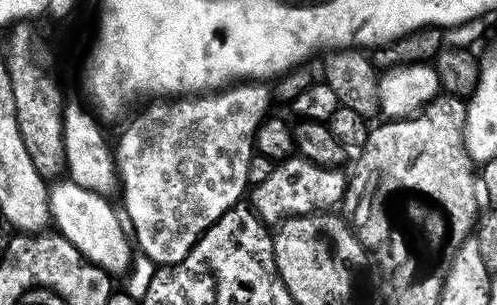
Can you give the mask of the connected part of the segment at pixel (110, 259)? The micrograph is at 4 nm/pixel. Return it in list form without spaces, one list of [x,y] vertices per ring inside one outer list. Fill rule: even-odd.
[[[64,179],[60,185],[52,184],[49,189],[49,198],[54,228],[62,237],[69,239],[69,243],[73,243],[73,247],[77,247],[77,251],[81,251],[88,261],[101,266],[112,275],[126,274],[130,270],[133,245],[129,240],[129,233],[125,228],[120,210],[118,213],[111,206],[112,202],[108,198],[76,185],[70,179]]]

